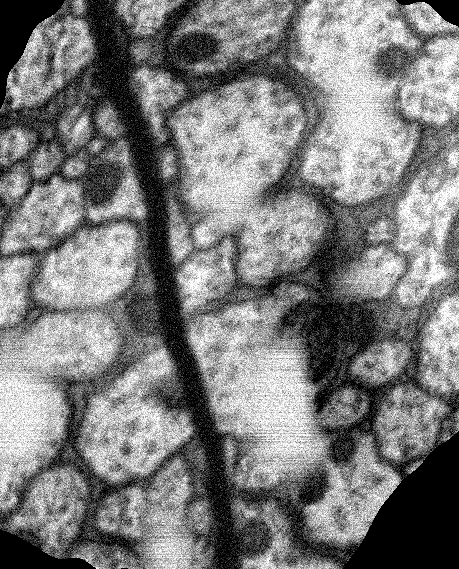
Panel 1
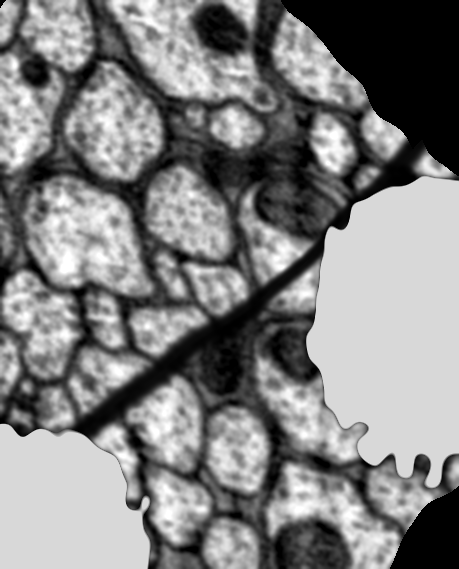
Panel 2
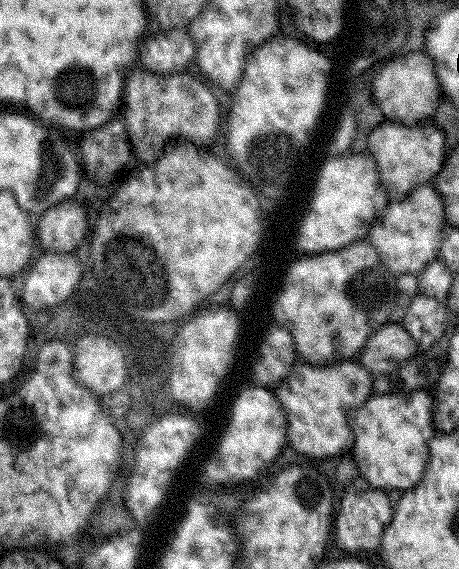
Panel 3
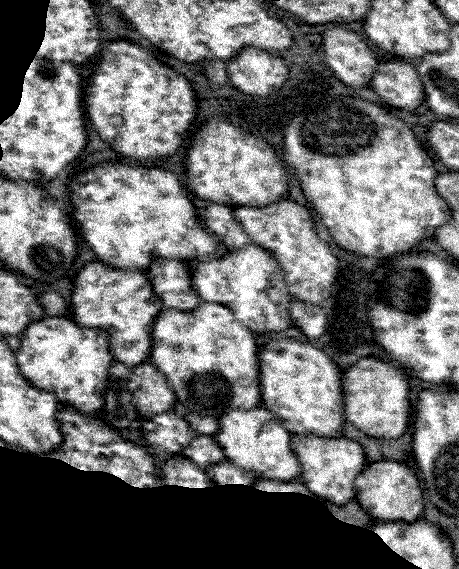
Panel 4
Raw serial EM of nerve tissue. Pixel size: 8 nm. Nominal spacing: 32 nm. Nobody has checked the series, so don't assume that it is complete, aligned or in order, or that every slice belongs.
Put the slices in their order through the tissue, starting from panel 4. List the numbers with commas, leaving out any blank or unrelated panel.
4, 3, 2, 1

